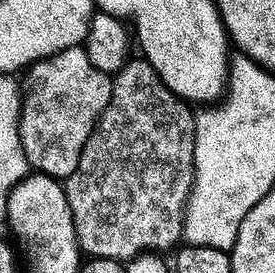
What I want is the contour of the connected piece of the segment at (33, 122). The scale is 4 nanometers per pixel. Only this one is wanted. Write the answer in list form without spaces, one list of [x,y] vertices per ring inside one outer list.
[[[84,46],[67,48],[57,55],[41,62],[34,63],[28,68],[25,81],[23,80],[23,102],[21,104],[21,139],[30,164],[38,172],[56,176],[64,167],[76,168],[78,159],[84,152],[94,131],[101,122],[101,115],[108,109],[112,101],[114,80],[108,74],[100,72],[91,63]]]

